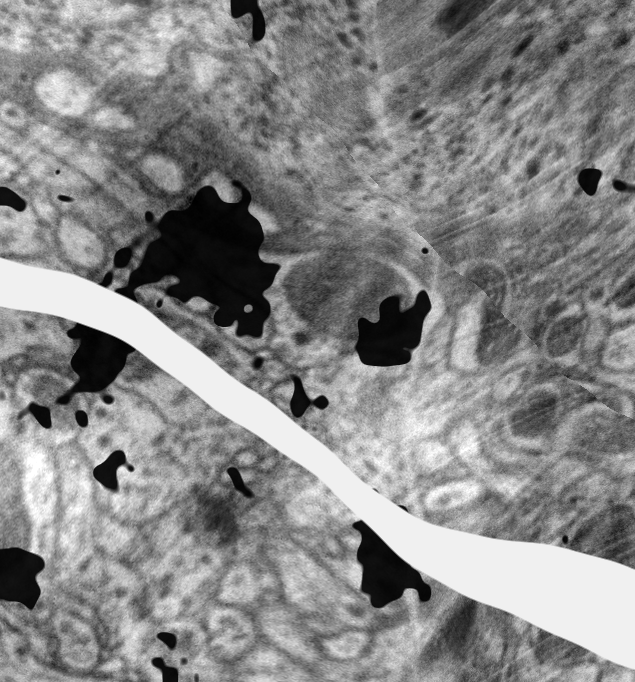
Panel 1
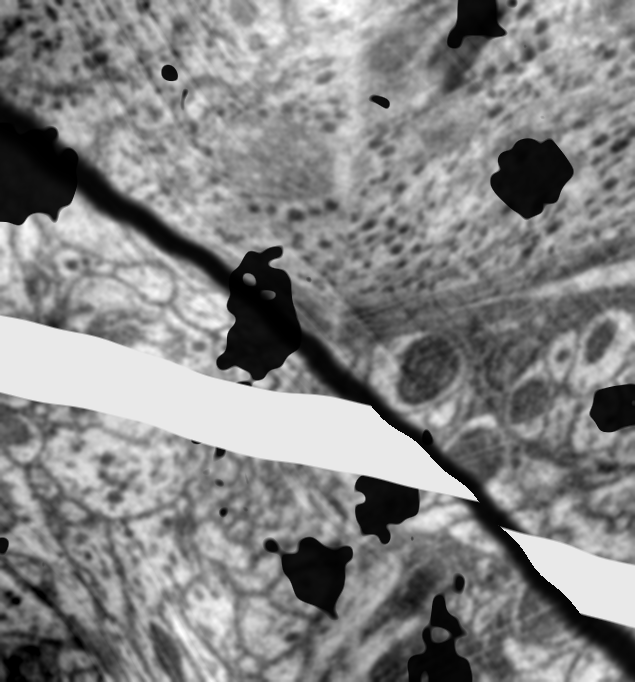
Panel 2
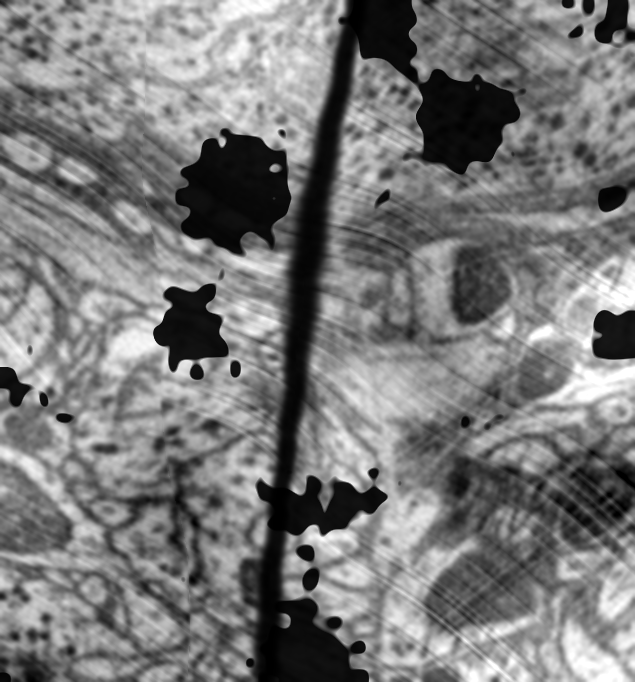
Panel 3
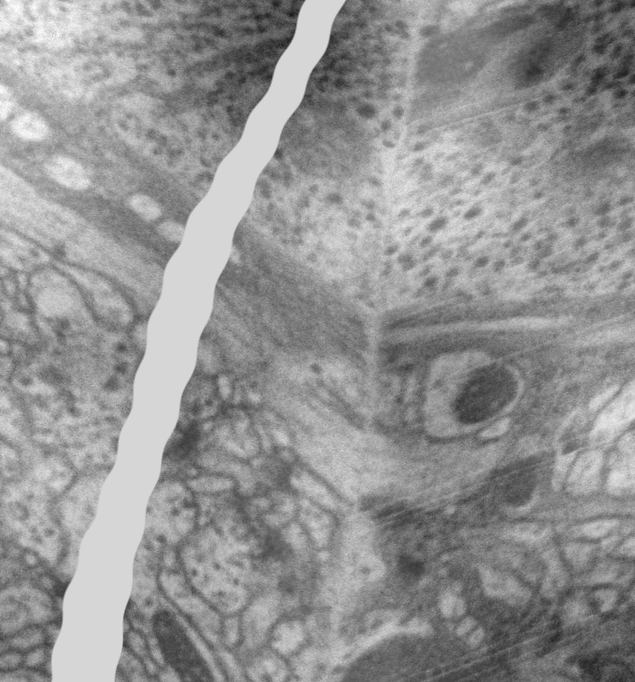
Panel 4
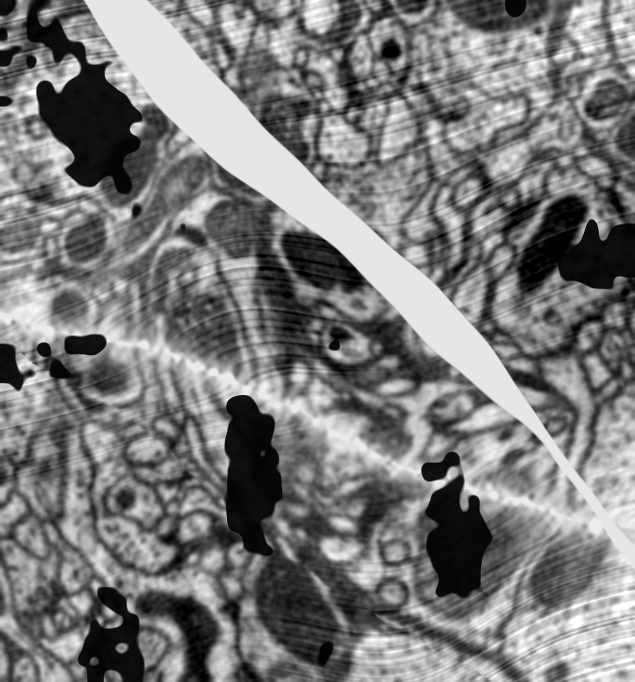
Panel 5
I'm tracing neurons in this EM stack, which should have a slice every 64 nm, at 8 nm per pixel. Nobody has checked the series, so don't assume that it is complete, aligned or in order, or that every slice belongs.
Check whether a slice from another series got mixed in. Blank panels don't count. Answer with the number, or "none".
5

